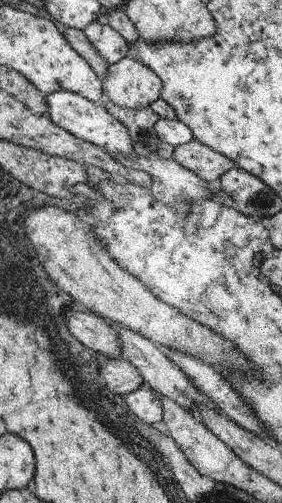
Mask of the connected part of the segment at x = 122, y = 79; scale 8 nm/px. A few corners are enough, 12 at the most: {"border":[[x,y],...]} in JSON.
{"border":[[126,56],[108,66],[115,104],[142,109],[160,98],[151,67]]}

